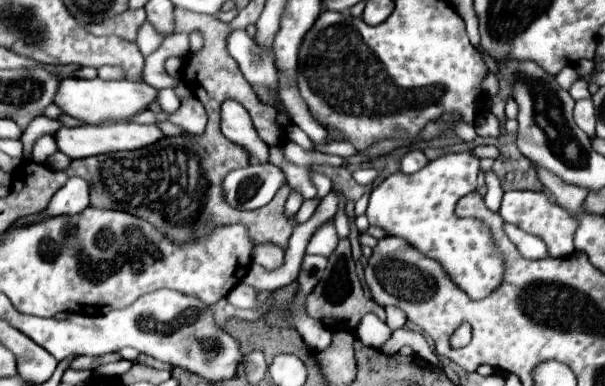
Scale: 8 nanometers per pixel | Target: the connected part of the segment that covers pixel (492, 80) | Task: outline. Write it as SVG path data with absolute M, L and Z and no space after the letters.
M494 73L486 75L486 79L480 85L480 93L492 93L492 97L496 97L500 93L500 85L498 85L498 79Z

